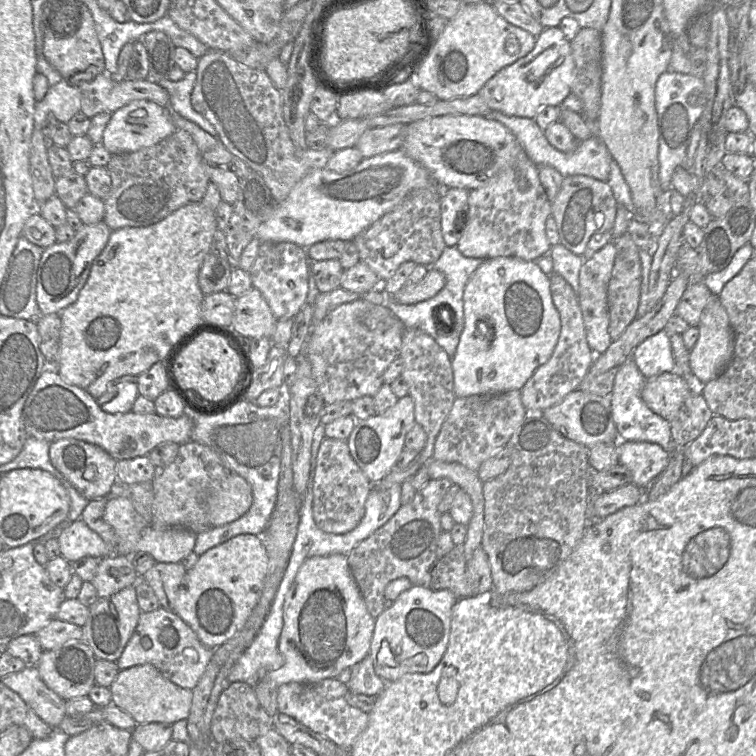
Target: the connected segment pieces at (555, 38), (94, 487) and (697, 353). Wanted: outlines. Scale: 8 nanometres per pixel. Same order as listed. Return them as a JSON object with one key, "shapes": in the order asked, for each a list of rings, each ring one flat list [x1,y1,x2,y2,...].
{"shapes":[[[546,27,537,36,535,47,526,56,502,68,478,91,491,110,502,112,509,116,535,118,541,108,560,106,571,92,575,76,575,63,570,41,566,39,560,27]],[[63,438,50,444,49,458,53,466,89,501,106,497,117,482,117,460,97,445]],[[711,295,697,327,699,337,690,350,689,365,700,382,706,384,724,371,734,354,733,330,718,296]]]}

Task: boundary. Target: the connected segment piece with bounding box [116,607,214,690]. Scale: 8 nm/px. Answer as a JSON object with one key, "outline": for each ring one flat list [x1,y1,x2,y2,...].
{"outline":[[160,607,152,612,141,612,136,629,116,663,120,670,152,664,174,684,193,690,213,651,200,642,197,634,177,614]]}

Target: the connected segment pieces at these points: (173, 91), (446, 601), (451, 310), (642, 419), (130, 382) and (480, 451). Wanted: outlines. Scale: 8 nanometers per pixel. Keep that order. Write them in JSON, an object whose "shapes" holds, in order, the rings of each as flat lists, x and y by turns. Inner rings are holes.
{"shapes":[[[195,70,186,73,184,78,180,81,163,79,158,84,169,93,169,106,171,111,180,114,191,122,194,122,210,135,218,136,218,132,215,127,192,107,191,93,194,89,196,79,197,73]],[[413,585,409,590,402,592,389,608,375,620,375,628,370,644,369,656,372,660,375,673,386,683,393,682,409,673,430,673,445,654,450,636,451,613,457,599,449,590,432,590,429,587],[424,654,426,664,413,663,416,656]],[[446,246,439,259,428,267,440,271,445,276,446,283,438,294,430,299,411,305,400,304,392,297,389,297,388,305,385,306,402,321,405,328,419,329,431,336,452,359,464,327,464,289,472,274,483,261,480,258,463,256,457,246]],[[632,355,620,366,615,376,613,390,609,396,612,417,618,436,621,441,655,443,665,451,671,452,674,449,674,444,671,437,670,422,654,413,642,399,642,390,646,380,638,369]],[[125,375,109,383,106,392,95,400,107,413,127,413,132,411,138,395,137,376]],[[521,390,456,397,436,438,432,458,448,463,459,463,477,472,486,459,506,446,523,422,526,413,527,410,521,401]]]}

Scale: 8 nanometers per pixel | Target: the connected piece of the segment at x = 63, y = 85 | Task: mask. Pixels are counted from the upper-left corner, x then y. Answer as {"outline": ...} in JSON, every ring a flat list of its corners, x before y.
{"outline":[[65,79,50,86,45,97,35,104,34,129,43,129,46,117,53,113,58,121,67,123,80,112,80,90]]}

